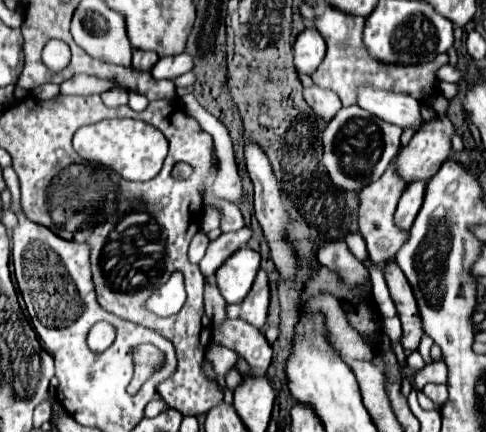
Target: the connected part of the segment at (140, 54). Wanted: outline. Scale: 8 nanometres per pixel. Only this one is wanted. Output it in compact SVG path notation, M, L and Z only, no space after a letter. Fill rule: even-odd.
M135 50L133 52L133 68L135 70L151 70L159 56L155 52L145 52L145 50Z

